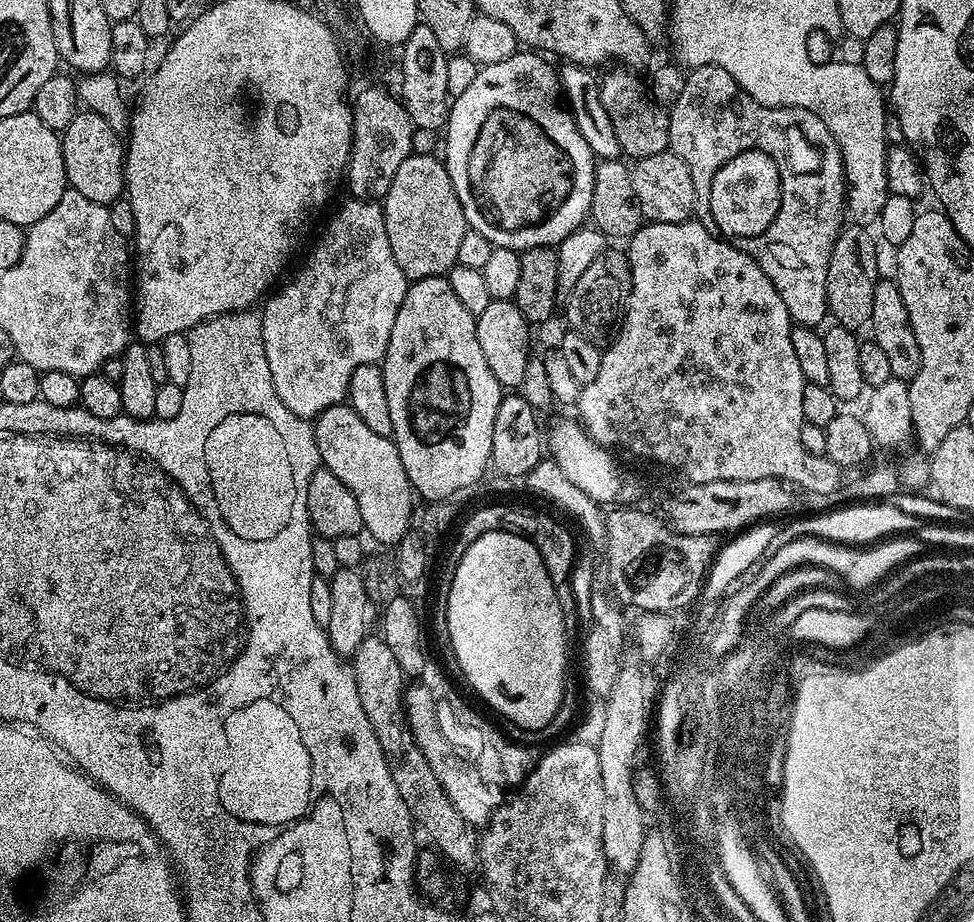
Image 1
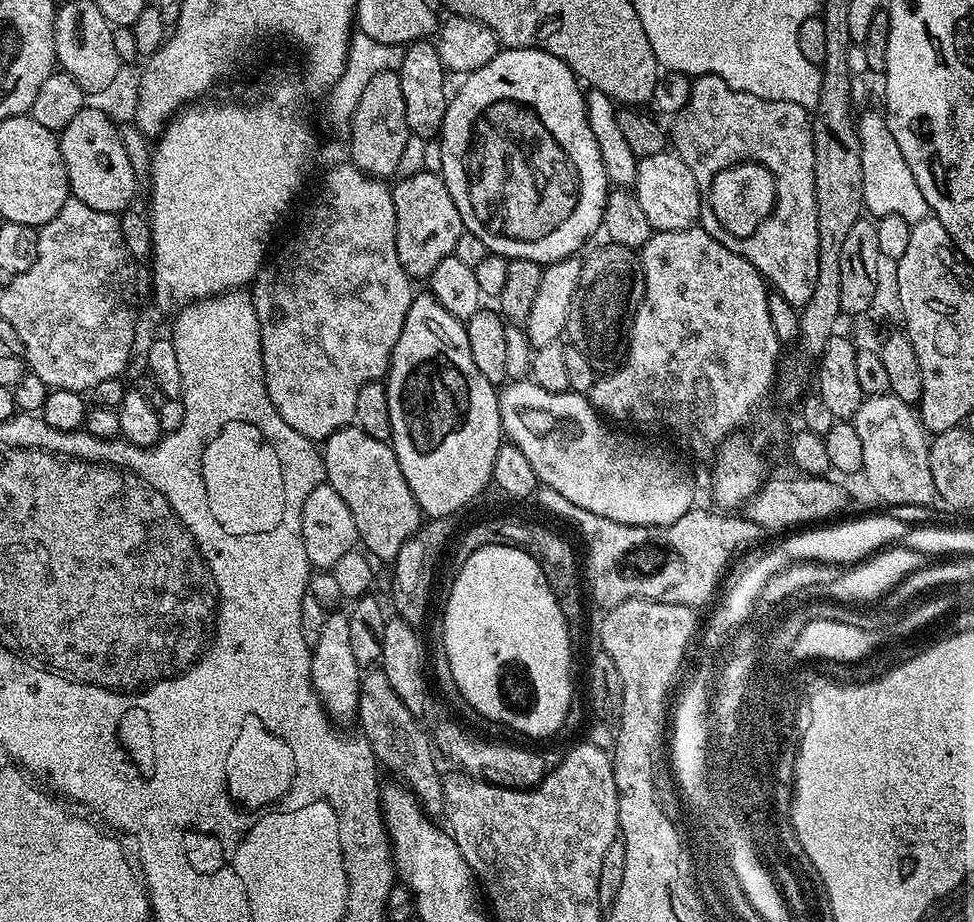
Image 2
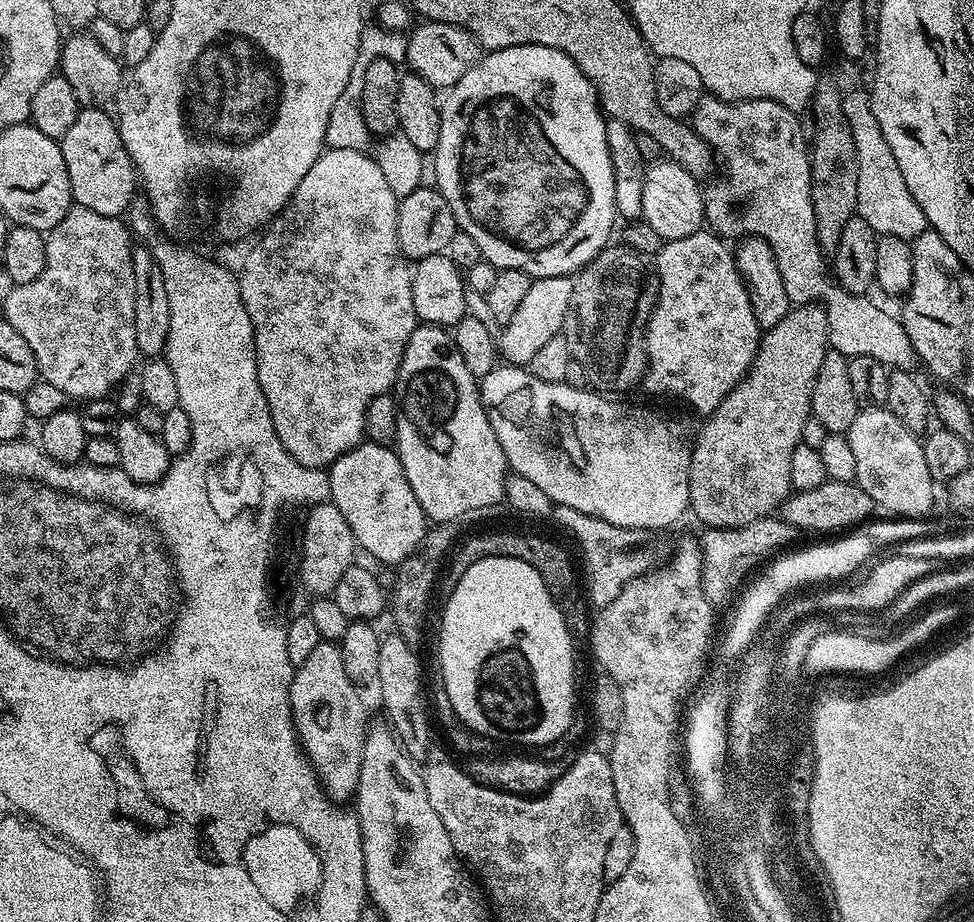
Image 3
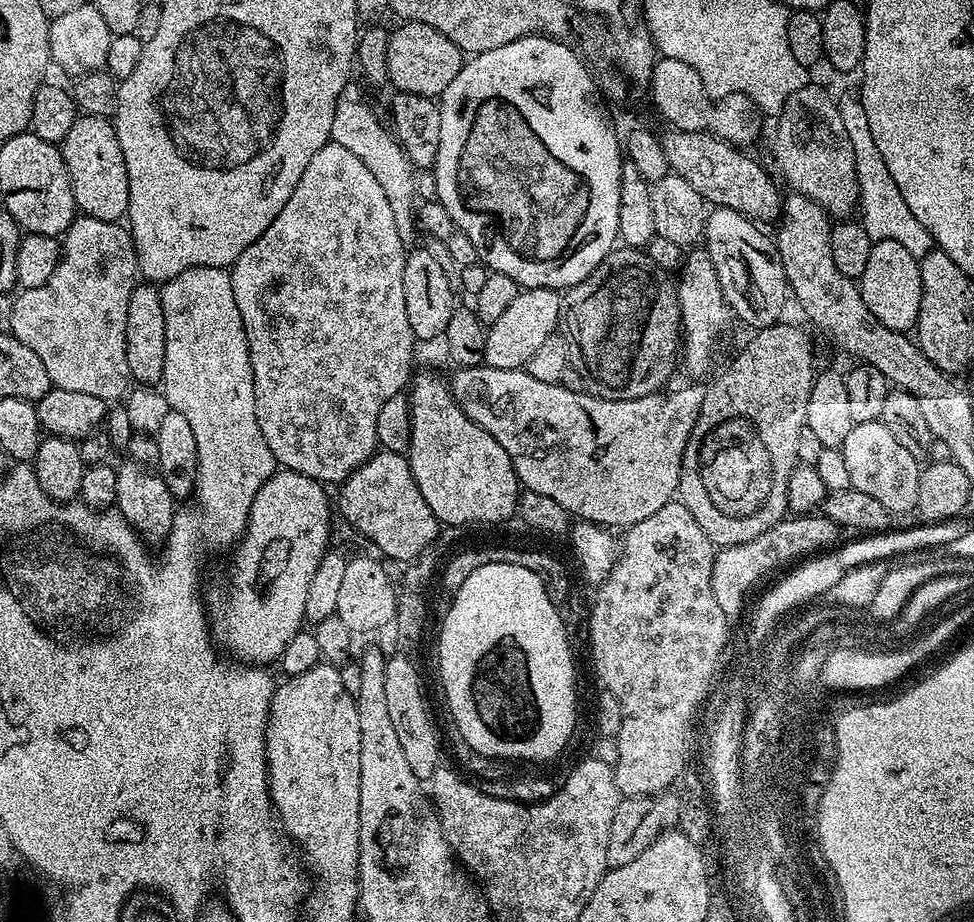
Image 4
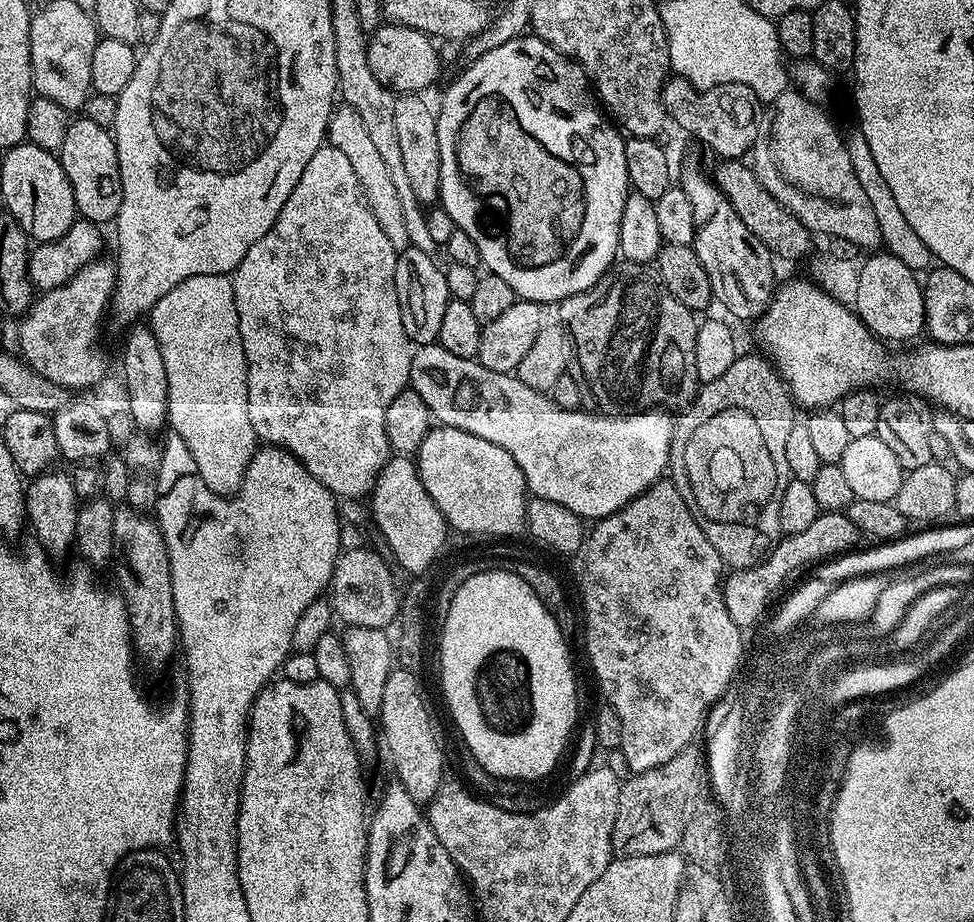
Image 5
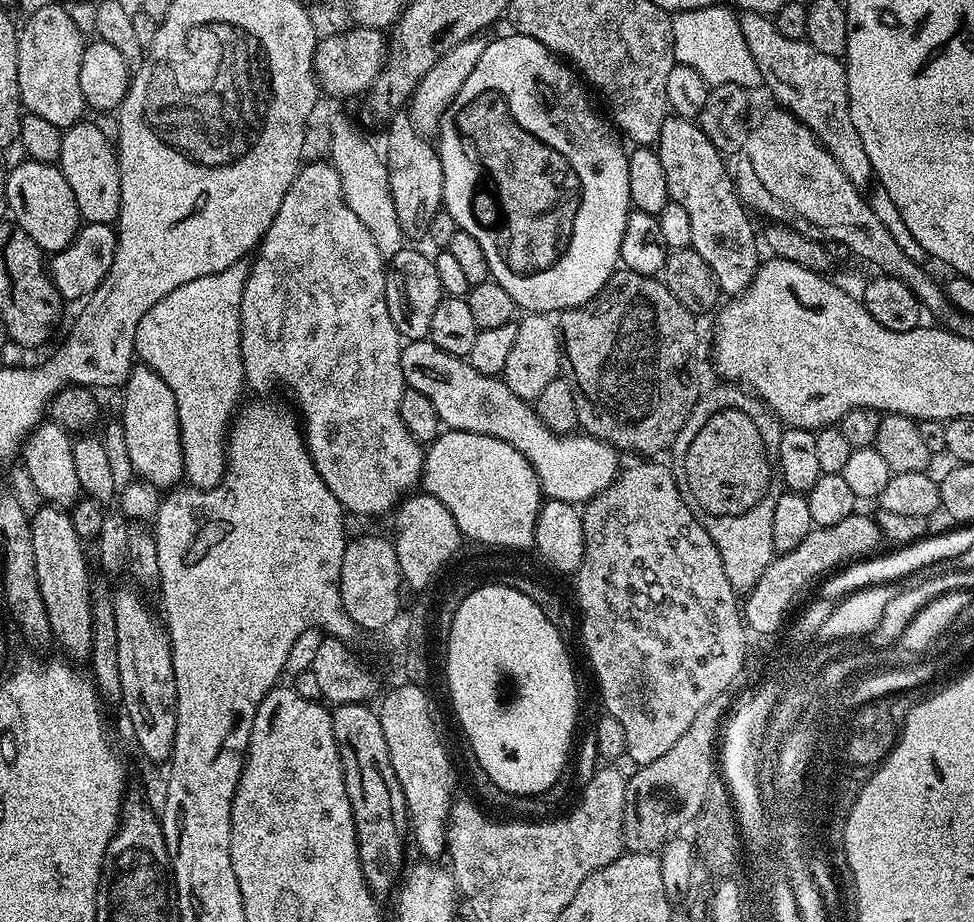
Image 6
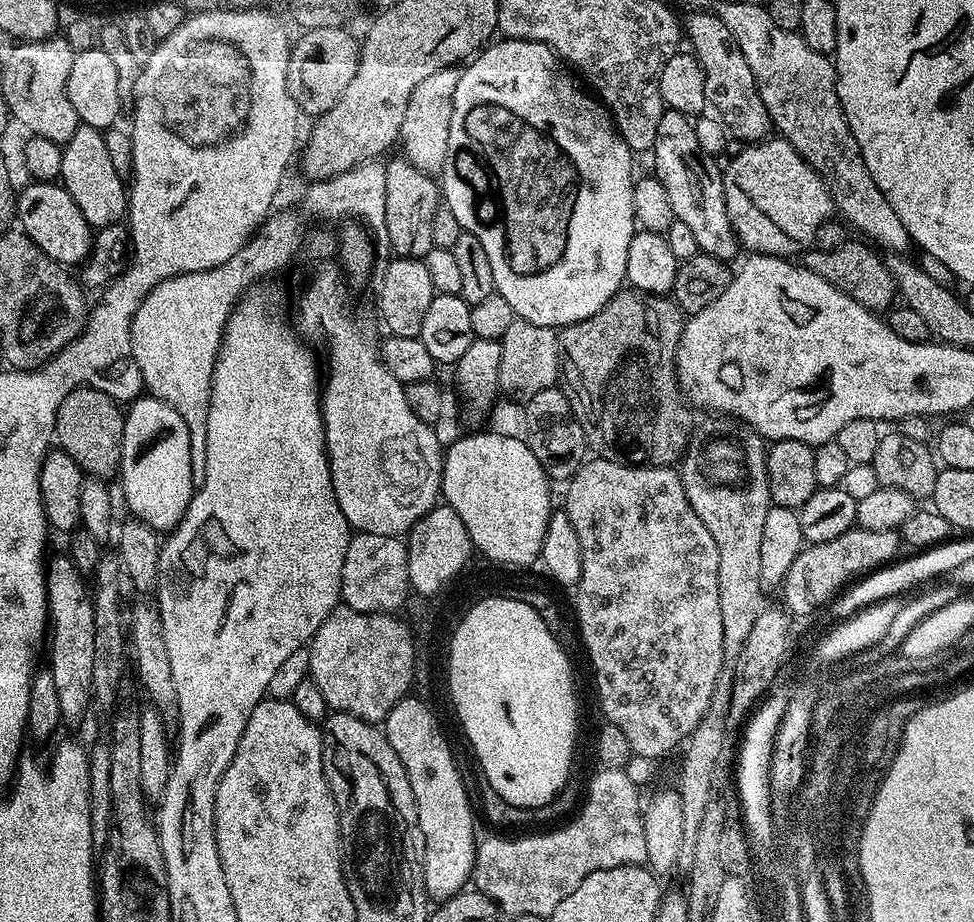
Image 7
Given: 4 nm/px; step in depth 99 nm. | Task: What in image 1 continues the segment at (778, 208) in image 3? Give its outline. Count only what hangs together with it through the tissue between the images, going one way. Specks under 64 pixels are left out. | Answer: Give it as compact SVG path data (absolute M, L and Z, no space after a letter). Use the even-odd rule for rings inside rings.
M707 64L701 68L693 68L685 75L682 94L679 94L668 112L668 146L674 155L686 162L690 170L696 199L694 216L707 228L713 227L708 199L711 183L720 167L730 162L735 155L750 150L764 151L777 163L781 178L781 206L777 217L764 233L737 239L735 245L738 250L750 254L750 258L754 258L754 262L762 266L762 274L766 274L766 278L774 282L774 290L778 290L778 298L786 302L786 310L793 325L801 324L807 328L820 326L824 316L826 320L829 315L826 274L830 254L846 224L844 160L840 157L840 147L830 134L826 122L822 122L818 114L810 114L810 110L766 106L740 89L734 78L730 78L726 70L722 70L722 66Z

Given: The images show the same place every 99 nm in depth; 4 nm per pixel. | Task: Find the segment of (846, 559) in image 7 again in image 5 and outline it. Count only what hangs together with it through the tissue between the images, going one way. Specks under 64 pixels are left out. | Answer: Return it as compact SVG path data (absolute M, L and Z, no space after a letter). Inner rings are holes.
M821 511L820 516L814 518L810 526L806 526L806 530L798 530L798 534L790 534L777 540L772 551L760 563L752 568L737 568L727 573L722 587L726 610L730 610L730 618L734 618L734 622L741 630L754 627L759 622L760 615L764 611L767 613L801 579L799 576L807 568L812 568L823 560L831 561L855 549L861 540L858 526L850 522L847 511Z

